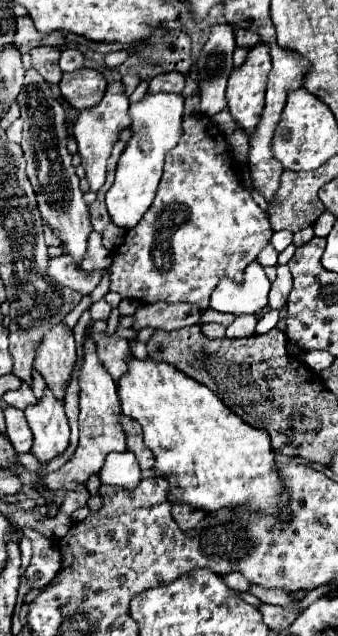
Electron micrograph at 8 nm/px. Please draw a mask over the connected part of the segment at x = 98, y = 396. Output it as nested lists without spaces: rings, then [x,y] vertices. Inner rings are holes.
[[[85,338],[85,358],[83,358],[83,364],[81,364],[79,386],[81,386],[81,392],[79,392],[79,406],[81,406],[81,414],[79,414],[79,434],[81,434],[79,446],[77,446],[73,458],[63,468],[59,468],[57,472],[45,474],[45,484],[47,484],[47,488],[51,492],[79,490],[81,486],[85,486],[85,482],[91,476],[101,472],[109,452],[127,452],[125,432],[123,432],[123,426],[119,422],[121,404],[119,404],[115,380],[107,374],[107,370],[97,360],[95,344],[89,338]]]

